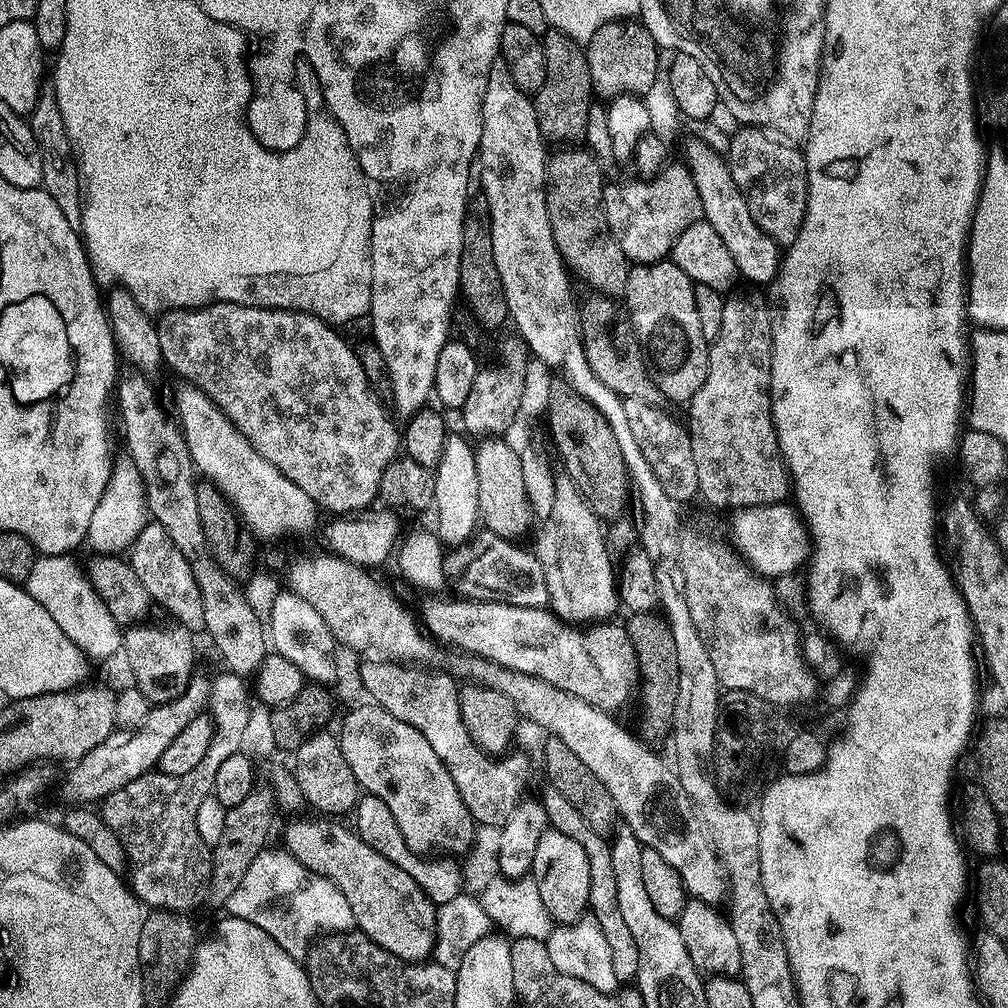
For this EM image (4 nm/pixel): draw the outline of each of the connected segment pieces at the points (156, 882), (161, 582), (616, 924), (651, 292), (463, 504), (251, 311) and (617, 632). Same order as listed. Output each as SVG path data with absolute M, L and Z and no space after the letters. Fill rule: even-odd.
M229 670L222 671L220 677L216 681L211 681L208 689L208 703L206 705L207 715L212 718L212 737L210 738L210 746L206 750L202 762L198 762L198 766L194 766L194 770L190 770L190 774L182 774L181 776L167 776L165 772L153 770L142 774L142 778L134 778L134 782L130 782L126 786L122 786L122 790L114 790L114 794L110 794L99 805L98 811L103 816L106 826L110 826L110 830L114 830L114 834L118 834L118 838L122 842L122 846L126 850L126 858L128 859L128 866L126 869L127 875L132 875L130 879L130 887L132 893L140 899L149 909L155 910L158 908L169 908L172 912L187 913L188 908L192 908L199 902L200 896L202 900L202 893L205 891L206 885L209 883L212 875L212 850L211 847L202 838L202 834L198 832L198 806L202 802L202 798L212 795L212 787L214 786L214 778L218 774L218 769L222 767L222 762L225 758L230 758L230 754L241 751L245 747L244 735L248 732L248 696L250 700L250 688L246 683L245 677L240 676Z
M149 521L148 525L139 532L138 538L132 543L128 561L142 581L142 586L150 590L153 601L160 604L176 618L175 623L189 630L204 628L202 591L195 581L194 570L185 553L173 542L172 536L163 525Z
M560 794L556 804L547 805L548 819L551 827L562 830L562 834L575 836L576 841L586 850L590 862L590 898L588 908L596 917L598 926L602 926L602 934L606 934L606 946L610 946L610 962L614 966L617 981L628 982L633 979L638 970L638 942L634 942L634 934L630 934L630 926L620 909L622 893L620 884L616 881L616 864L612 861L612 852L608 844L591 828L584 824L581 809L571 799ZM569 800L569 801L568 801Z
M671 259L656 260L653 264L638 264L628 269L626 286L622 300L628 303L628 316L636 340L643 348L645 357L649 360L652 385L657 393L680 406L687 405L689 400L698 394L698 386L706 382L708 369L708 349L710 342L702 334L702 325L698 323L698 306L694 306L694 290L696 285Z
M449 433L443 456L436 465L435 508L438 508L438 536L446 544L462 544L472 534L478 524L478 472L474 463L475 447L468 442L465 435Z
M207 304L204 308L194 308L191 310L177 310L165 312L159 317L156 325L158 330L158 342L162 346L162 358L167 367L172 367L178 375L184 379L191 387L205 392L208 397L230 418L230 422L237 428L243 436L248 439L250 446L266 458L298 490L306 490L310 498L321 509L332 514L356 514L367 509L368 504L380 492L380 483L384 480L384 475L388 472L388 467L392 464L392 459L402 448L402 432L392 421L393 413L384 409L384 404L380 401L381 393L373 388L372 383L366 378L366 370L362 370L362 362L358 362L355 347L347 344L339 336L337 329L329 324L327 320L319 320L311 312L294 312L286 308L246 308L242 304Z
M475 598L446 605L442 616L453 620L446 628L447 640L464 647L461 649L542 678L604 711L617 710L639 681L637 656L627 629L621 623L601 620L574 625L544 606L514 606Z

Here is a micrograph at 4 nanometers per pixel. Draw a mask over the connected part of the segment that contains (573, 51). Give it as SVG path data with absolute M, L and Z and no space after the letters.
M555 30L543 37L546 54L546 82L534 94L536 117L545 141L552 140L556 146L572 146L588 132L588 111L592 108L594 93L587 51L581 41L571 40Z

